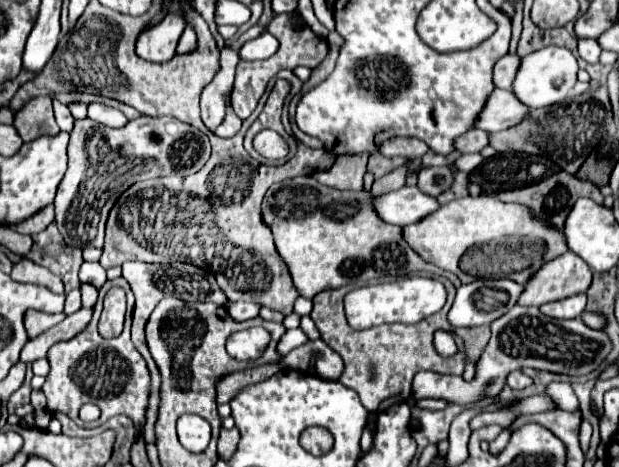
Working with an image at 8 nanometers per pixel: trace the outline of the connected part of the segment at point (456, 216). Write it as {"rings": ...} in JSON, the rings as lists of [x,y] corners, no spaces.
{"rings":[[[465,196],[459,200],[453,200],[449,204],[443,204],[435,214],[431,214],[431,218],[423,218],[419,224],[411,224],[403,228],[403,236],[407,238],[407,242],[411,244],[411,248],[427,262],[449,270],[457,276],[463,276],[465,282],[477,280],[475,276],[465,274],[459,268],[459,260],[461,256],[475,246],[481,244],[489,244],[493,240],[501,240],[505,236],[521,236],[521,238],[541,238],[547,244],[545,250],[545,260],[553,260],[557,256],[561,256],[563,252],[567,252],[563,234],[559,230],[553,230],[549,224],[539,222],[531,216],[531,210],[527,206],[521,204],[505,204],[501,202],[497,196]]]}

